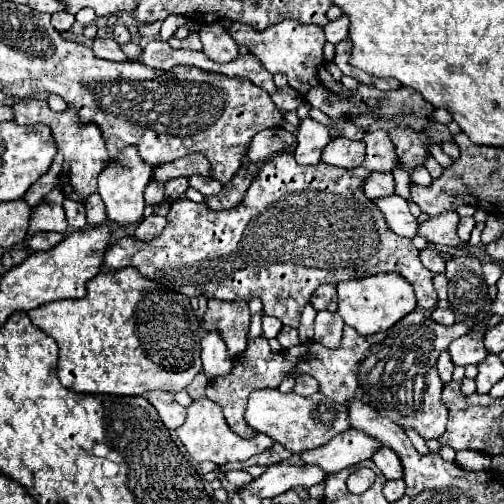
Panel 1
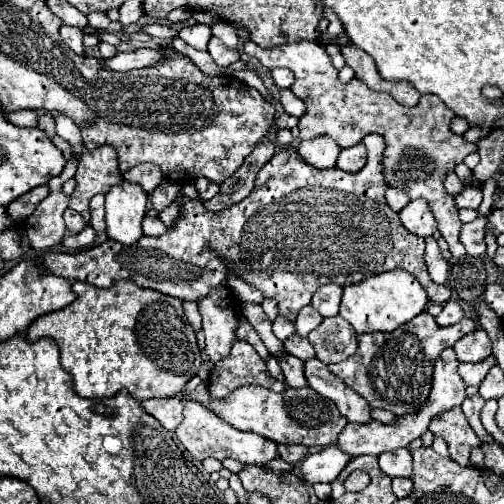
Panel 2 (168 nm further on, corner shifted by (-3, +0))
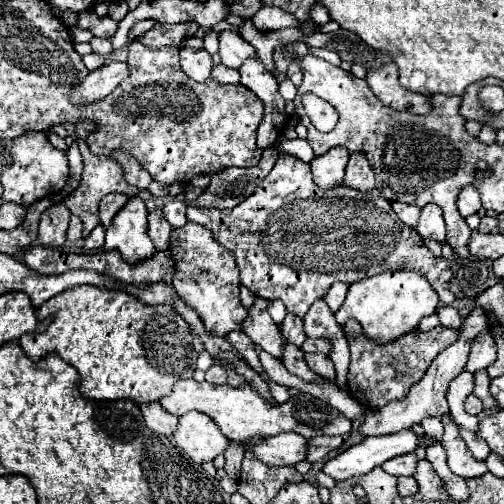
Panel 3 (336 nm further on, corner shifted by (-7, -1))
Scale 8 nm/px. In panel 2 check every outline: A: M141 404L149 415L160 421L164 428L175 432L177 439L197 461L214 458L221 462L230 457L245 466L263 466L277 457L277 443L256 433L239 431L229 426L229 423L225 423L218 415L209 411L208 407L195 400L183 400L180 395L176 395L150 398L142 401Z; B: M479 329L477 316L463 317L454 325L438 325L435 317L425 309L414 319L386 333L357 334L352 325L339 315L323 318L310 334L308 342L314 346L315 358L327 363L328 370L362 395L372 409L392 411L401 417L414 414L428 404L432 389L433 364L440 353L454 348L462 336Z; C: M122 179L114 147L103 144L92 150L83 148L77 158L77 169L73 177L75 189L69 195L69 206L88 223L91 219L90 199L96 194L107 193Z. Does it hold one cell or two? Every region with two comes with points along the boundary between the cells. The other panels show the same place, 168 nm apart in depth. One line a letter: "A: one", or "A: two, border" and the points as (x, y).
A: two, border (183, 400), (182, 419), (174, 429), (175, 431)
B: two, border (357, 334), (356, 350), (343, 360), (327, 364)
C: one

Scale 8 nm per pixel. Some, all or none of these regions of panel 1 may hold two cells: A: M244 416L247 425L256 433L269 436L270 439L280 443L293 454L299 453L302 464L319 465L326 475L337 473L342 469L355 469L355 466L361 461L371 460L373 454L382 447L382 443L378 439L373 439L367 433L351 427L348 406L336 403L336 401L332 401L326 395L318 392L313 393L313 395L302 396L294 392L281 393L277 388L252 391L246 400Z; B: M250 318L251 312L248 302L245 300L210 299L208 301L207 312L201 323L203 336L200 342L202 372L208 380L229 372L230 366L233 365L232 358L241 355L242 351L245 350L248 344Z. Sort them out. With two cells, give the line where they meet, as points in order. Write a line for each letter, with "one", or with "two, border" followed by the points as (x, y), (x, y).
A: two, border (351, 427), (342, 430), (323, 445), (299, 453)
B: two, border (203, 333), (209, 330), (216, 330), (220, 334), (231, 358)

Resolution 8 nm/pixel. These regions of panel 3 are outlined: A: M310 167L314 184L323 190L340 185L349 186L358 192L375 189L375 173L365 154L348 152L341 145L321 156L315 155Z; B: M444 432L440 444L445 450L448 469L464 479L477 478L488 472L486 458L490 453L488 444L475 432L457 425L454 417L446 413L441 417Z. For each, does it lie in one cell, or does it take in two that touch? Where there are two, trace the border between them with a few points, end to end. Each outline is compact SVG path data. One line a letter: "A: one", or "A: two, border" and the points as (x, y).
A: two, border (351, 153), (344, 168), (343, 184)
B: two, border (460, 426), (458, 428), (459, 436), (467, 448), (478, 459), (484, 461)

